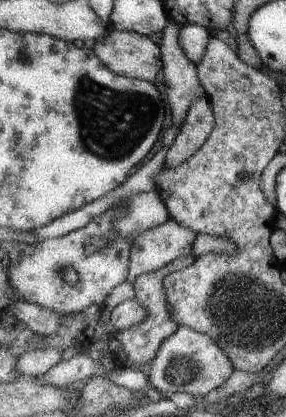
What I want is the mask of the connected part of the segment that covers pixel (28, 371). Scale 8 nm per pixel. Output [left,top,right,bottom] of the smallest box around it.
[16,347,61,377]

